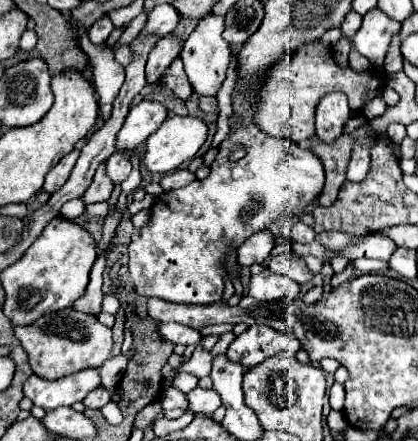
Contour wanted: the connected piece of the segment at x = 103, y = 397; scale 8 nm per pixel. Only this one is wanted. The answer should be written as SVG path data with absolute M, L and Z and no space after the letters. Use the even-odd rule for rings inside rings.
M103 387L91 391L91 395L87 395L87 399L83 401L83 405L85 405L87 409L101 409L101 407L107 405L107 403L109 403L109 391L103 389Z

